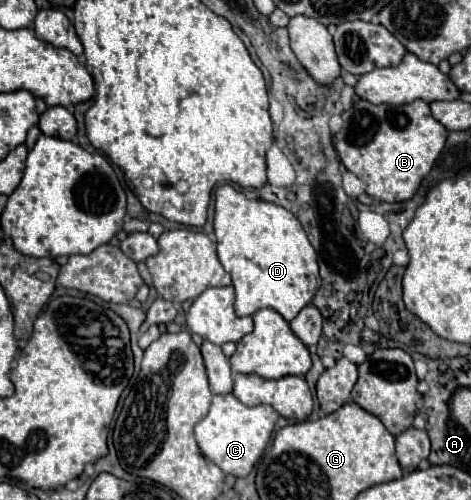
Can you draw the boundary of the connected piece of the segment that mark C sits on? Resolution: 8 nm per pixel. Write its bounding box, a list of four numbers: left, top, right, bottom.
[194,393,278,477]

